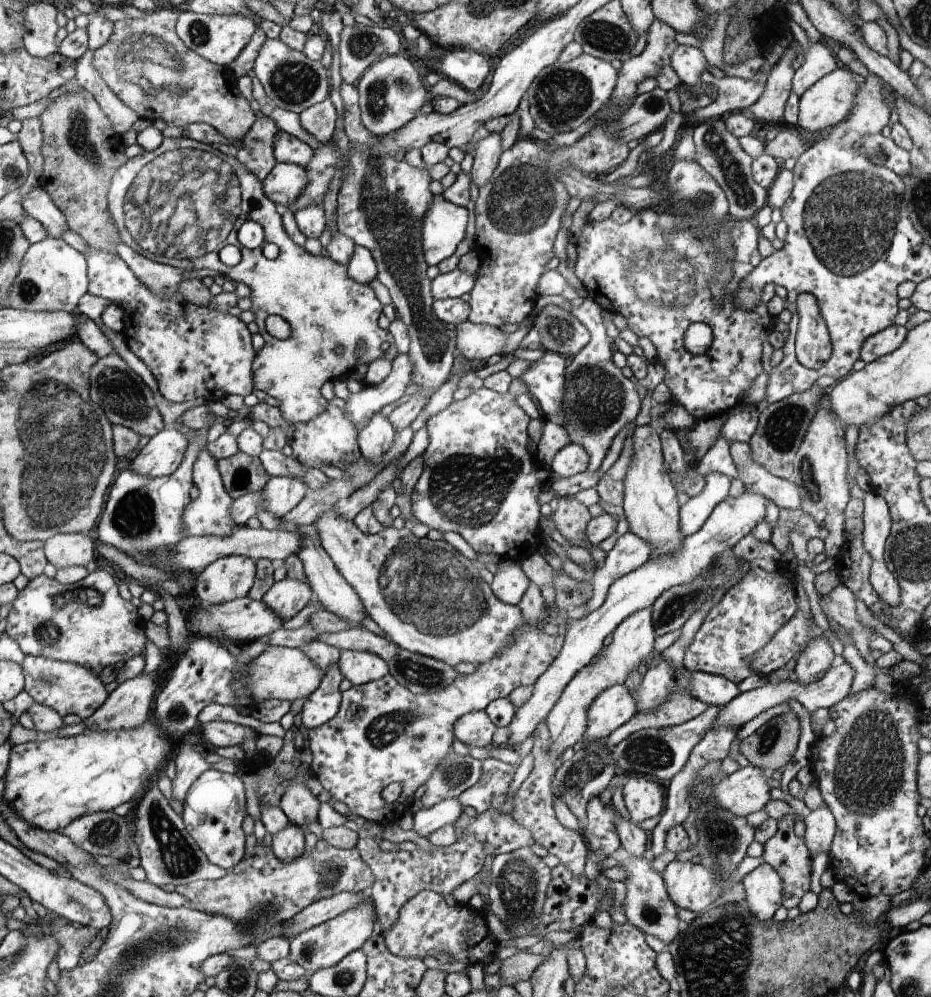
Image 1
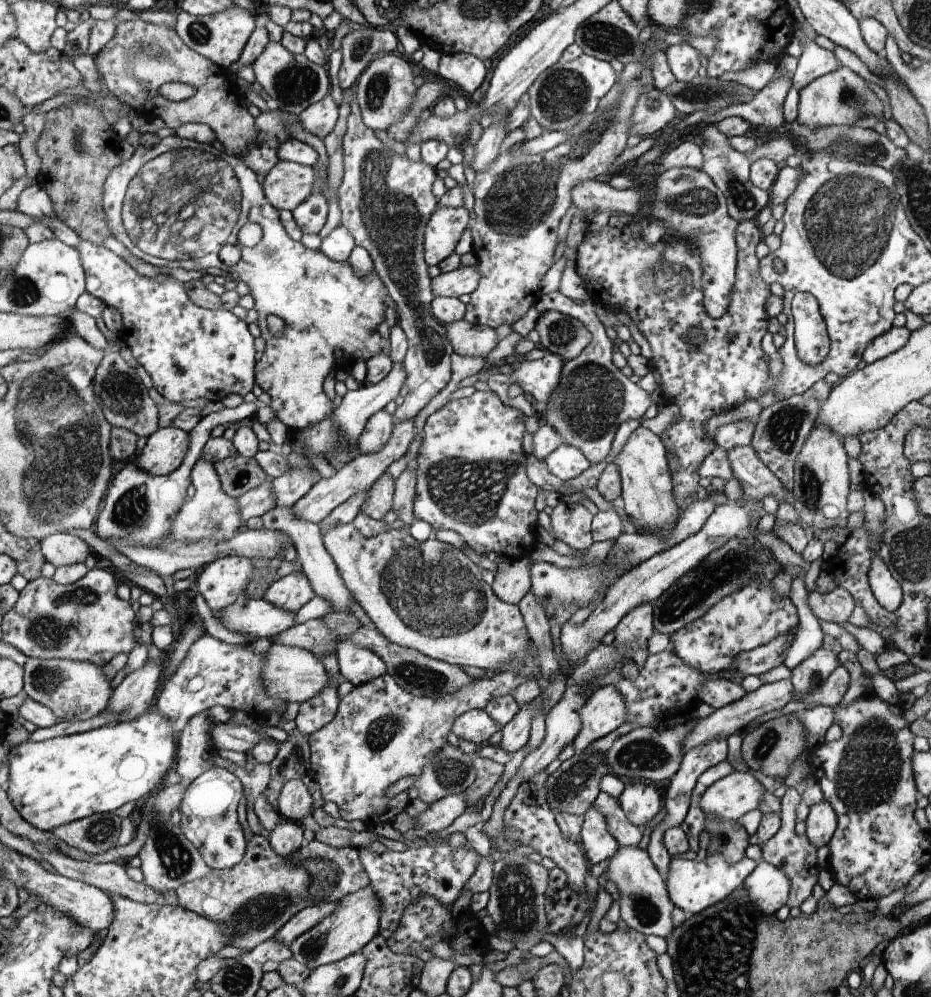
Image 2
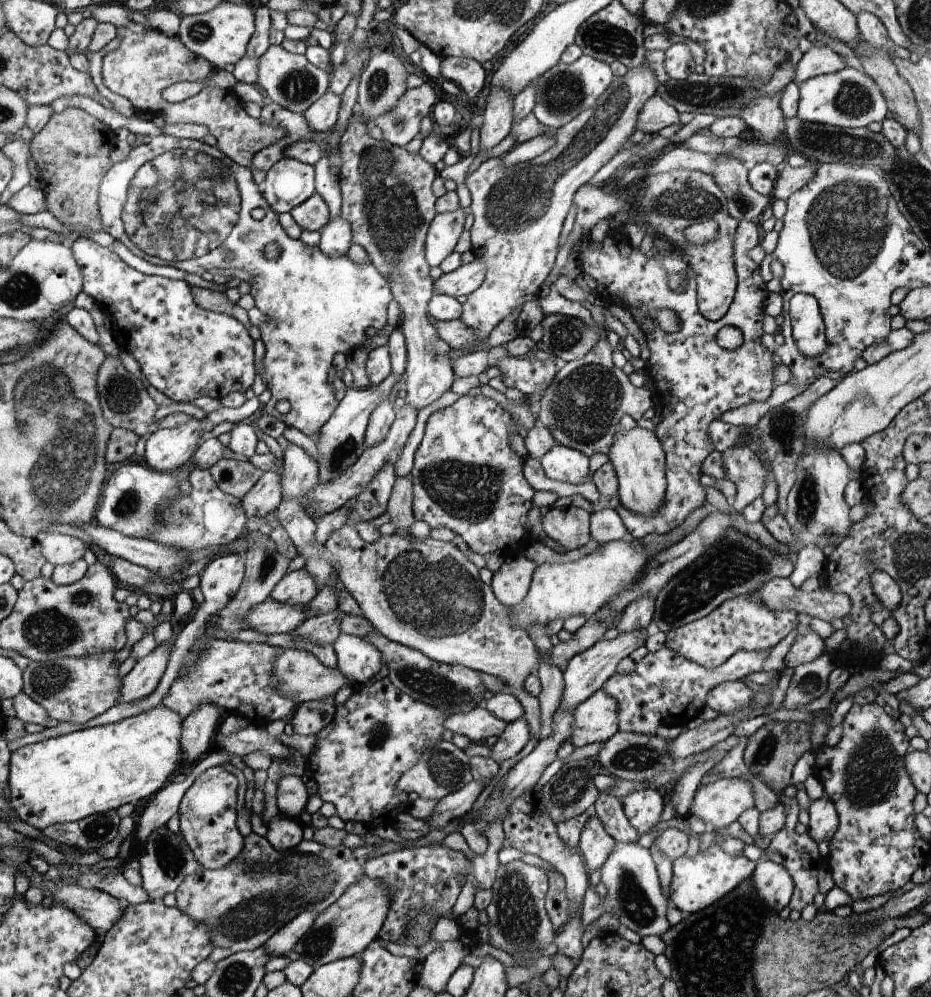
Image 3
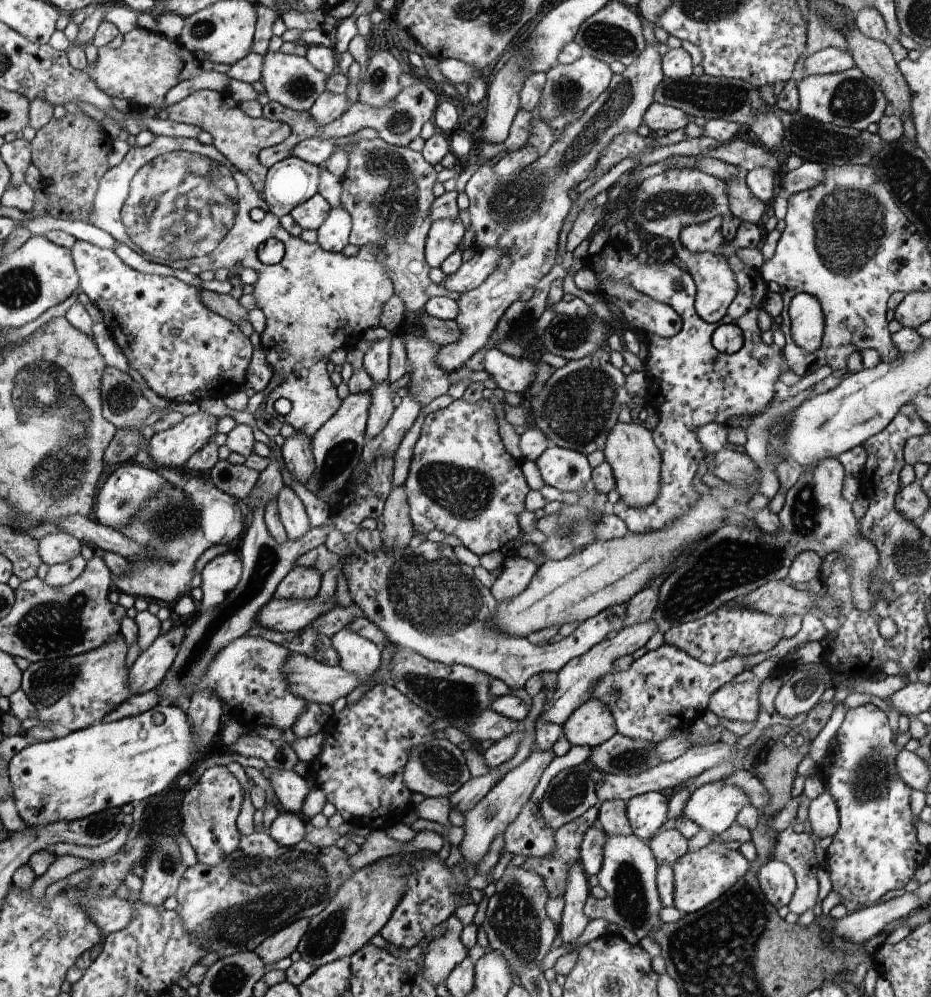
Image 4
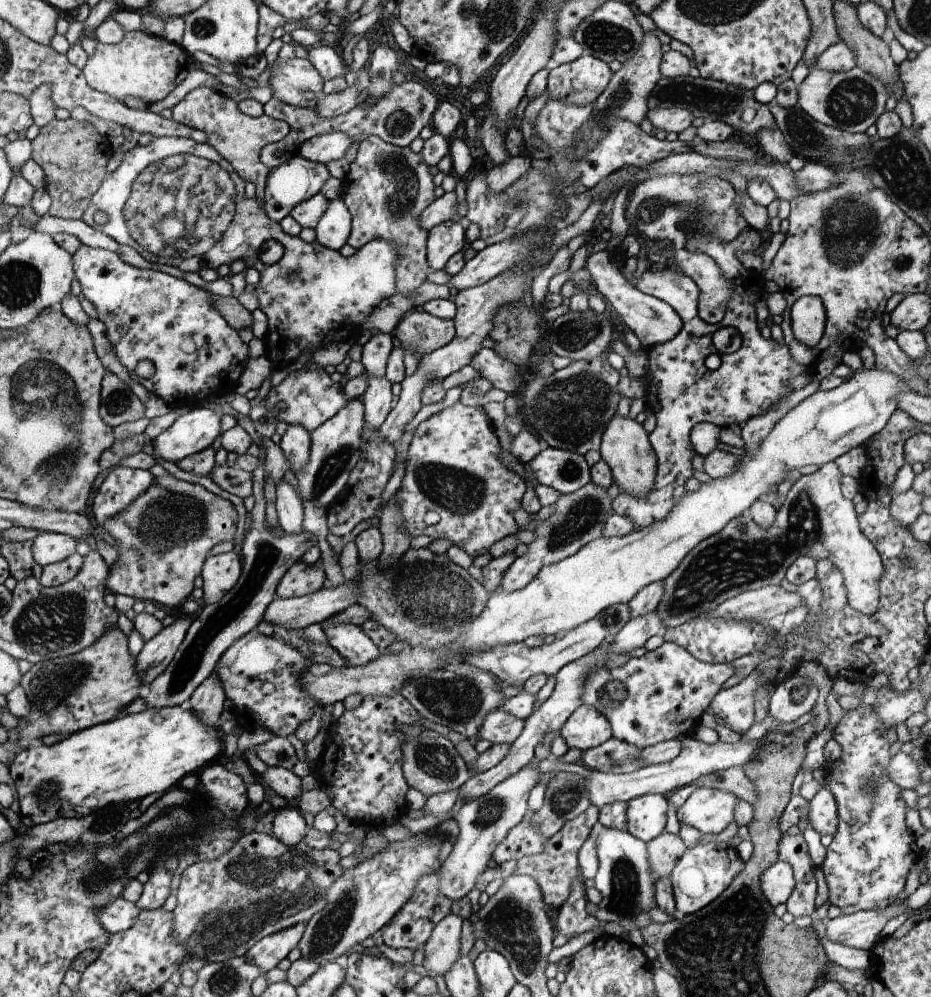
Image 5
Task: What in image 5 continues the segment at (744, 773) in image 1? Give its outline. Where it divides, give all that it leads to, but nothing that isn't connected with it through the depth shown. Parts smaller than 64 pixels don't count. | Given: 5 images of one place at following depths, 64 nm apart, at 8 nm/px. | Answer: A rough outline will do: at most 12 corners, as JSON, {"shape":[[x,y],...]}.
{"shape":[[698,787],[678,808],[679,824],[718,834],[740,798]]}

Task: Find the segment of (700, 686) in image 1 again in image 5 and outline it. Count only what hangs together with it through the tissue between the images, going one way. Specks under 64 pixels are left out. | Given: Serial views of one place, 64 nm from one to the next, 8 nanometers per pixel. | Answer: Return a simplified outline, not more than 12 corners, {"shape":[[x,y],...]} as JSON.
{"shape":[[760,670],[720,689],[715,716],[738,734],[756,720]]}

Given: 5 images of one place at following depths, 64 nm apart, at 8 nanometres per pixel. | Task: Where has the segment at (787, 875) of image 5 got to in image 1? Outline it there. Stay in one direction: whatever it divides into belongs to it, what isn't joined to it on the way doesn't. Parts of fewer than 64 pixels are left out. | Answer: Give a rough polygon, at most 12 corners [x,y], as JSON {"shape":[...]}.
{"shape":[[768,863],[744,877],[744,902],[760,922],[782,905],[782,877]]}

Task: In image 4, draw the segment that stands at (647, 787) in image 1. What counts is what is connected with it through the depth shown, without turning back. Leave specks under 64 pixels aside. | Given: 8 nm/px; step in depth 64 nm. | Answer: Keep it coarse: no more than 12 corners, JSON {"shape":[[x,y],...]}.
{"shape":[[660,792],[627,800],[633,835],[649,841],[668,818]]}

